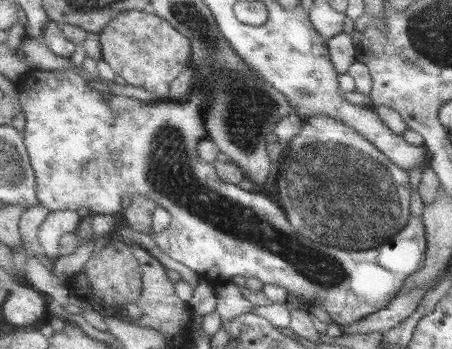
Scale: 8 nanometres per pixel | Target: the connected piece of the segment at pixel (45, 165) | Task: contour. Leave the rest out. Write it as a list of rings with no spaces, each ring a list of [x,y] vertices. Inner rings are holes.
[[[31,69],[27,74],[24,82],[17,85],[22,104],[24,104],[24,115],[26,119],[25,143],[31,155],[31,165],[36,171],[38,199],[41,205],[46,206],[51,211],[58,210],[80,210],[88,208],[94,214],[113,214],[122,211],[122,198],[124,194],[129,194],[132,198],[136,195],[144,195],[154,201],[165,209],[172,217],[168,228],[162,230],[160,233],[152,235],[157,246],[169,257],[181,262],[183,265],[189,267],[196,273],[206,274],[212,280],[224,277],[226,280],[234,278],[234,276],[243,276],[245,278],[258,278],[264,285],[277,284],[287,288],[293,299],[296,296],[305,298],[311,306],[318,306],[326,310],[331,320],[343,326],[351,325],[353,322],[364,319],[369,314],[378,312],[388,306],[388,303],[400,292],[402,292],[403,285],[407,282],[407,278],[418,272],[425,263],[427,257],[428,243],[427,230],[423,221],[423,217],[412,217],[410,222],[401,230],[394,238],[390,240],[387,247],[376,247],[374,250],[340,250],[336,246],[324,246],[320,242],[314,242],[311,238],[303,235],[290,222],[286,211],[281,206],[280,202],[272,200],[266,194],[258,194],[256,192],[249,192],[244,190],[240,185],[226,182],[217,171],[215,163],[204,162],[200,158],[198,143],[209,139],[209,132],[207,130],[204,108],[198,104],[189,101],[187,102],[170,102],[169,100],[159,102],[144,102],[144,100],[136,100],[130,96],[116,96],[112,92],[100,92],[96,88],[90,86],[90,78],[84,78],[82,74],[78,74],[76,70],[39,70]]]

